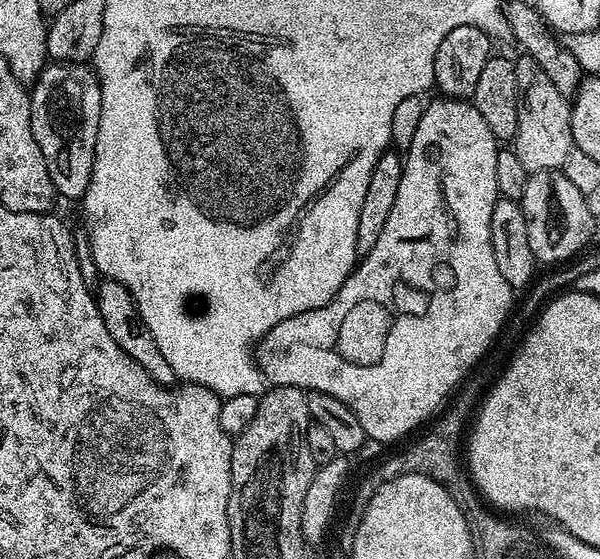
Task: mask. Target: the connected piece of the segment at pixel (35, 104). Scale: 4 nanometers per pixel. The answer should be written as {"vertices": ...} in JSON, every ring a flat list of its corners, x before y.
{"vertices":[[51,61,42,69,42,75,32,83,30,96,30,115,32,116,32,136,36,136,36,144,40,144,40,152,44,152,44,164,48,164,48,176,52,176,52,184,59,195,81,200,92,180,92,168,96,156,96,136,100,128,100,84,98,75,89,65,80,62]]}

